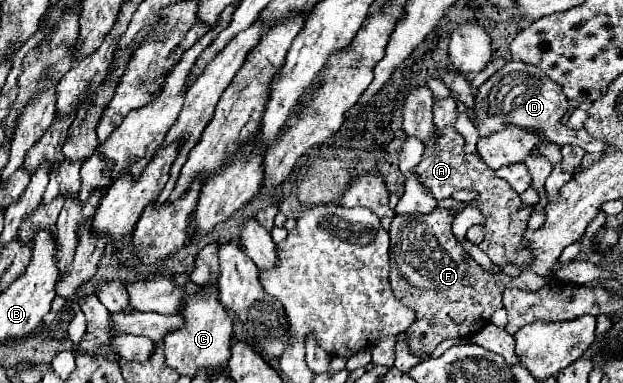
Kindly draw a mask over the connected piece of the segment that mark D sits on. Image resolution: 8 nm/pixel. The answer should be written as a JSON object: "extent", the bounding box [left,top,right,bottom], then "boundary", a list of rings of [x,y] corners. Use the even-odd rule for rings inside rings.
{"extent":[475,62,607,154],"boundary":[[[507,62],[505,68],[497,70],[483,86],[479,86],[475,94],[475,126],[481,138],[503,130],[507,124],[515,124],[519,128],[535,130],[541,132],[547,140],[563,146],[563,144],[573,144],[585,148],[589,154],[603,154],[607,152],[607,144],[603,140],[591,138],[585,130],[573,130],[561,124],[561,118],[565,116],[569,108],[569,100],[563,96],[561,88],[547,78],[547,74],[541,68],[535,68],[531,64],[523,62]],[[511,96],[511,100],[505,100]]]}

